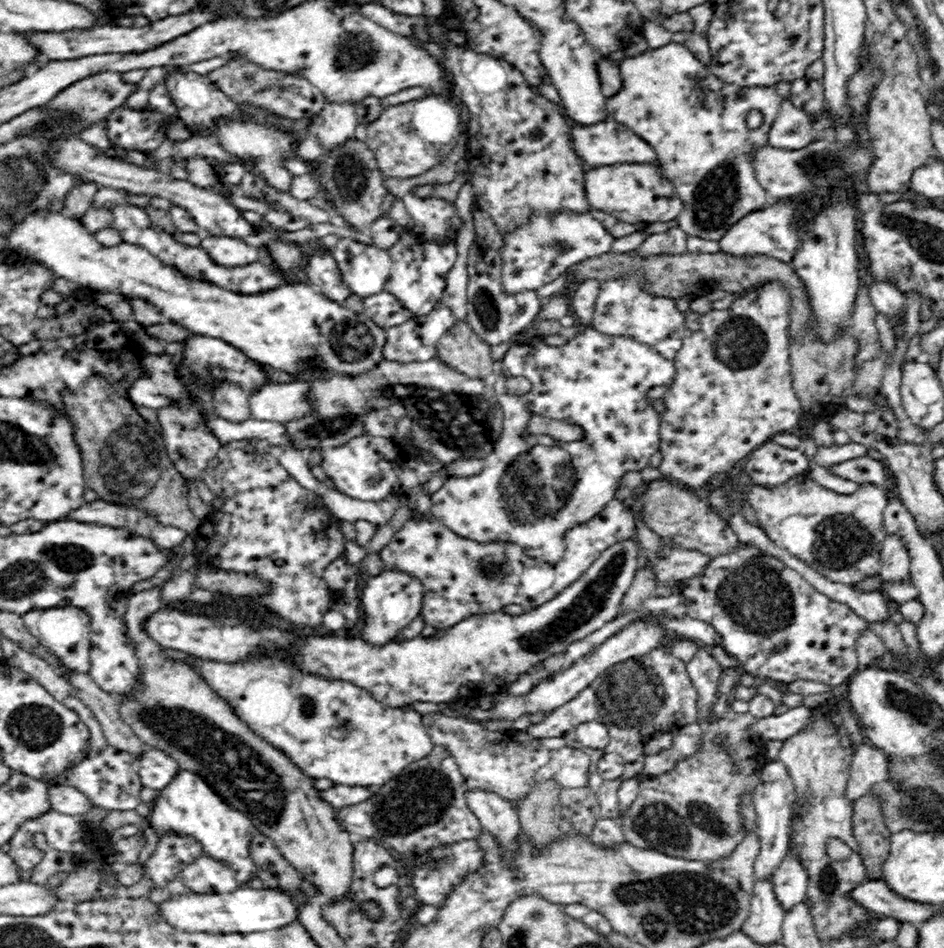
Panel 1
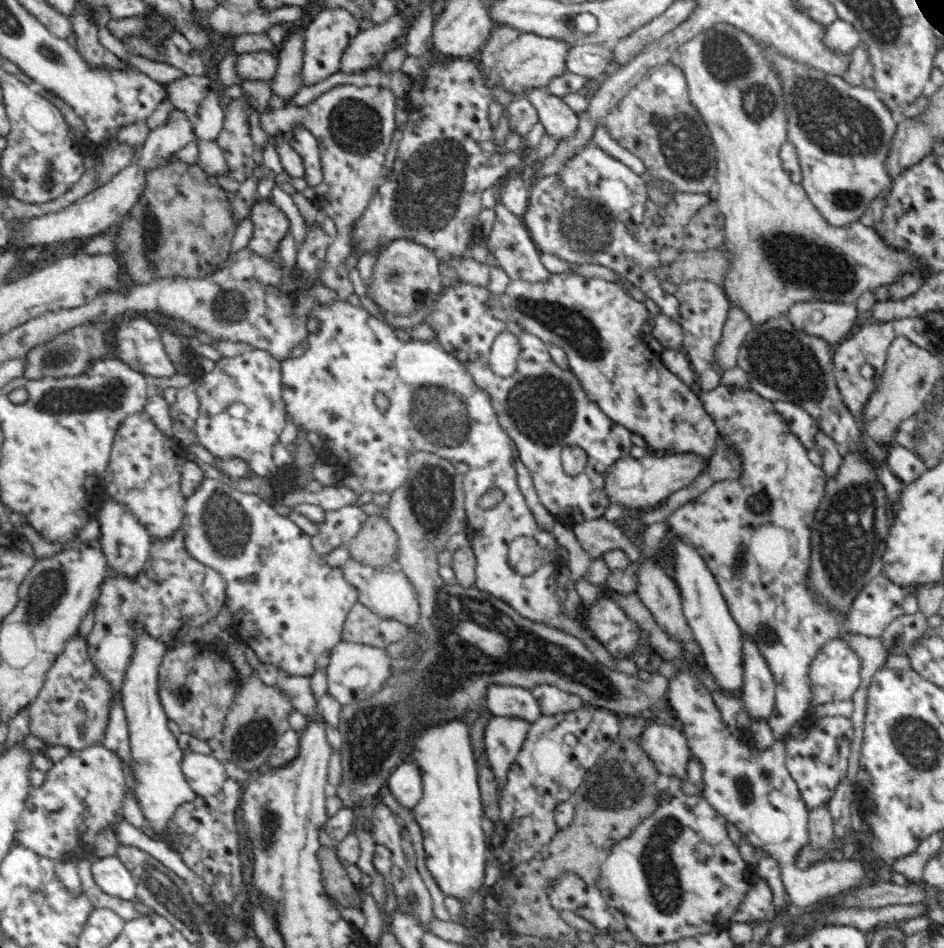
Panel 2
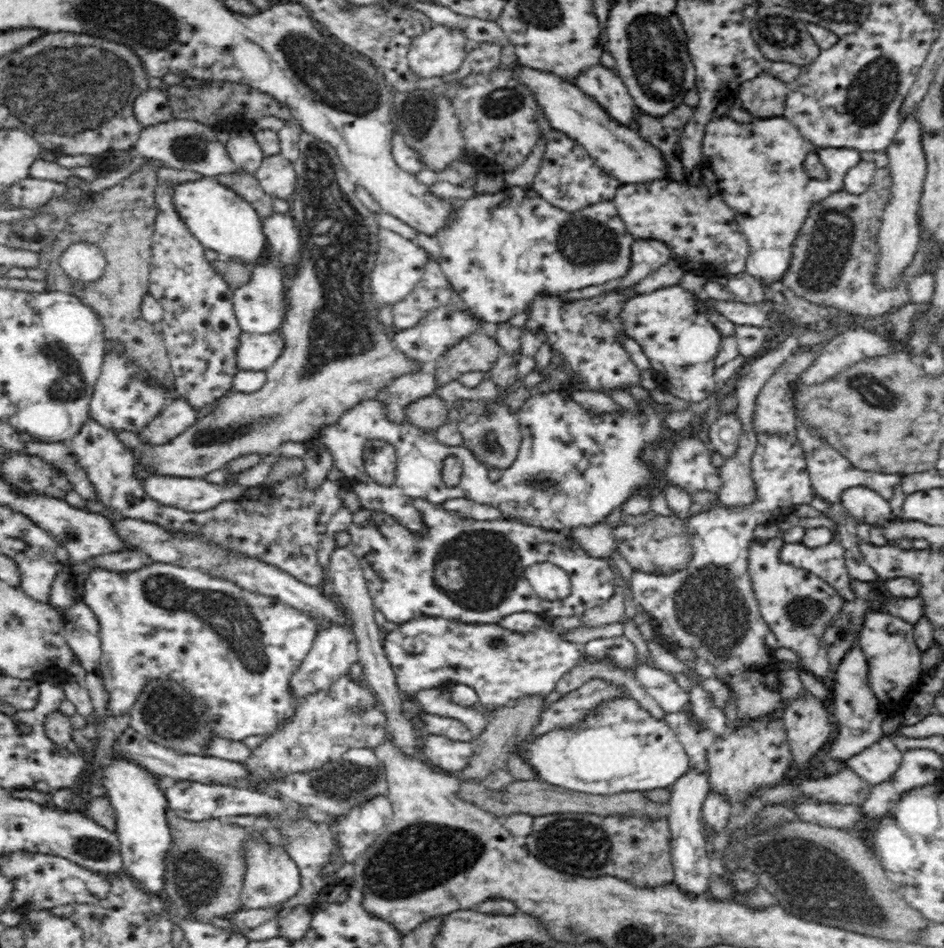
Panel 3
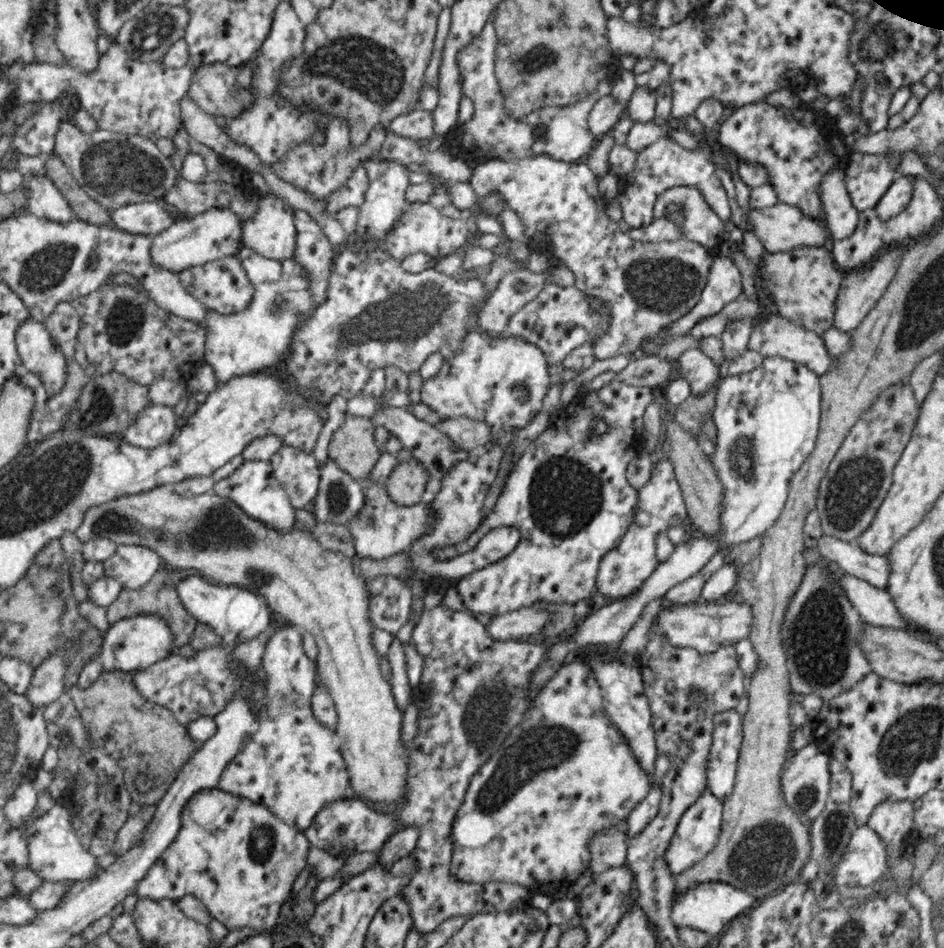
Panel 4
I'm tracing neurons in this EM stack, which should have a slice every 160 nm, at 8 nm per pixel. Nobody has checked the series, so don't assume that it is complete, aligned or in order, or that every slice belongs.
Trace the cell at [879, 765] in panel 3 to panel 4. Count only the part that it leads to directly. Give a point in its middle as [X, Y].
[870, 174]

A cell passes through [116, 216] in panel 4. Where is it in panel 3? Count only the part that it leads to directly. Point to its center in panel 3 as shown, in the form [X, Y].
[607, 88]

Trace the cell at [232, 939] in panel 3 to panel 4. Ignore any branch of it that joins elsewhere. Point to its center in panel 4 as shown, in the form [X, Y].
[865, 859]

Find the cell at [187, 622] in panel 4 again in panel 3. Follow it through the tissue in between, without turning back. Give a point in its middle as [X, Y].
[246, 185]

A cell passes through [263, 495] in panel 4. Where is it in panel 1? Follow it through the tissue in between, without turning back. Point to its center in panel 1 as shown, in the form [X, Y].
[365, 268]

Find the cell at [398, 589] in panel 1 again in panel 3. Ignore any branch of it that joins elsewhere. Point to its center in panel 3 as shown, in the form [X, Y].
[335, 649]

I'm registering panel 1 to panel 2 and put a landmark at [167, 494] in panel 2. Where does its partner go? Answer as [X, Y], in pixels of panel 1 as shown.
[603, 198]

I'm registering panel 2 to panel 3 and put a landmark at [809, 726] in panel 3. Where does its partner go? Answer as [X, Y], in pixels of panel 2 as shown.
[439, 54]

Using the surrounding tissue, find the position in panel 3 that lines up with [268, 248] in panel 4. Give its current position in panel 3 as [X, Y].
[625, 210]

